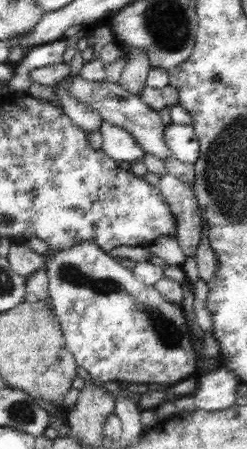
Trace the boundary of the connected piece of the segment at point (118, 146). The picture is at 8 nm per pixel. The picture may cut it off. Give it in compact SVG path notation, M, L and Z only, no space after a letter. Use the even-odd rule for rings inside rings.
M102 121L99 131L102 134L103 143L101 149L112 159L138 162L142 160L144 152L124 127Z

